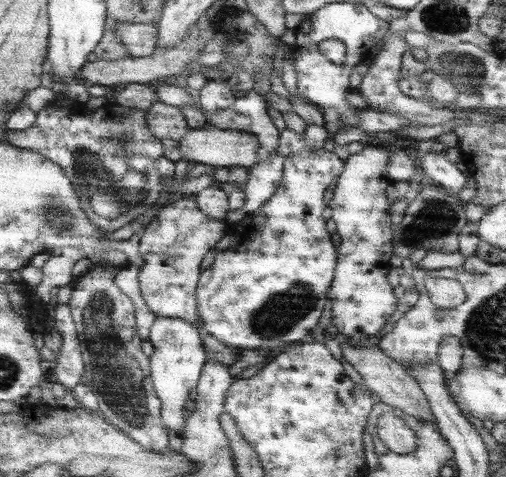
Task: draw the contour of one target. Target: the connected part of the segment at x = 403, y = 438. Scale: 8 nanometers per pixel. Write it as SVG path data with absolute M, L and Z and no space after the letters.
M381 413L376 420L375 434L385 448L397 454L407 454L415 450L415 432L407 427L403 419L393 413Z

